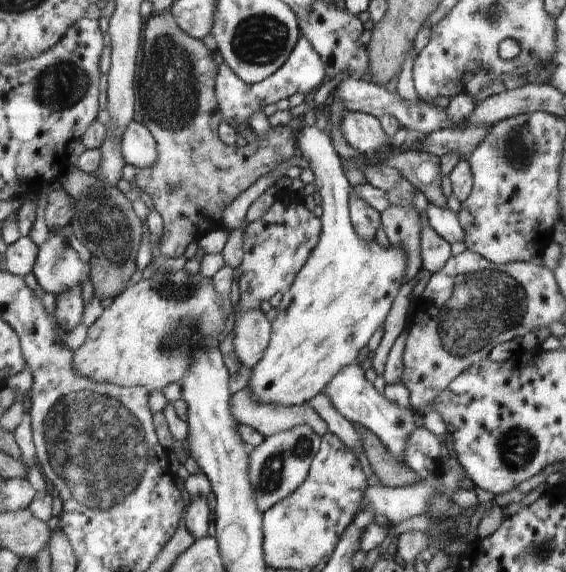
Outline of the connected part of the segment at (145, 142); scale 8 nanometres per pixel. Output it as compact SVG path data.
M130 123L125 134L125 144L121 142L121 152L125 154L127 164L132 164L137 169L147 168L157 160L155 137L151 136L143 123Z

